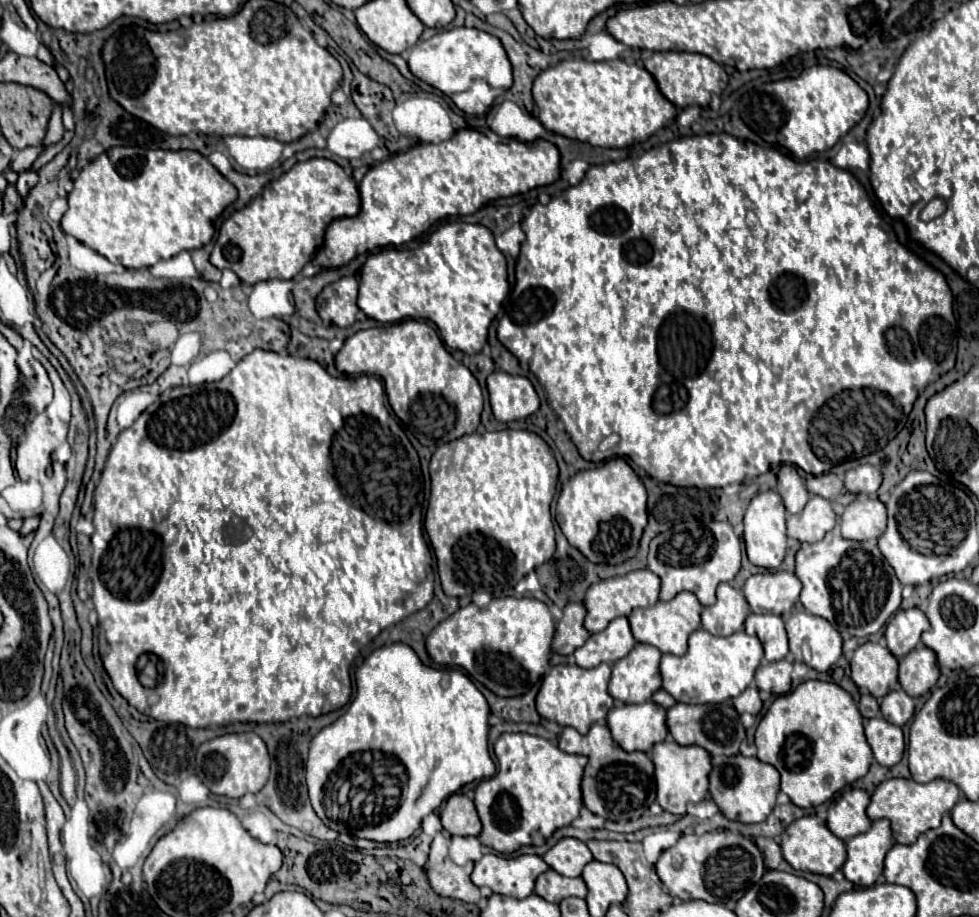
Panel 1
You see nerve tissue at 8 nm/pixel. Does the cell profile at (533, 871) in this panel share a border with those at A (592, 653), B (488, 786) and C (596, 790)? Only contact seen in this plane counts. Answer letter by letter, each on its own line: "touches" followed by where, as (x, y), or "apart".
A: apart
B: touches (498, 853)
C: apart

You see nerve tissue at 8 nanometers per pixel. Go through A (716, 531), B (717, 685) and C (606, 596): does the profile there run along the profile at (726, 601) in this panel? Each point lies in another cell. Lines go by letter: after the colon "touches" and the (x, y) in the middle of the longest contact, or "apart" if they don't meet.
A: touches (715, 598)
B: touches (717, 635)
C: apart

